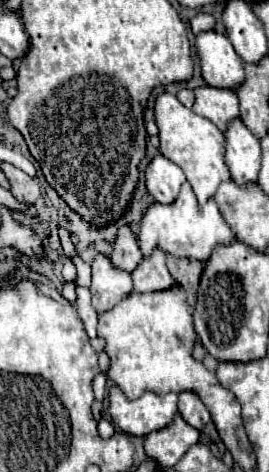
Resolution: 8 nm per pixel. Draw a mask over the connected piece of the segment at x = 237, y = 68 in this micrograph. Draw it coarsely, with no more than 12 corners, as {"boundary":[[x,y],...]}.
{"boundary":[[198,33],[208,85],[236,89],[244,63],[224,33]]}

